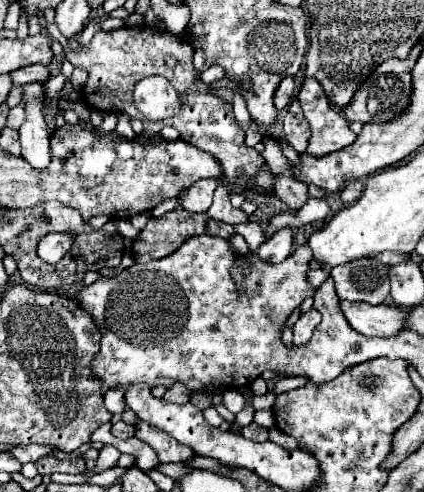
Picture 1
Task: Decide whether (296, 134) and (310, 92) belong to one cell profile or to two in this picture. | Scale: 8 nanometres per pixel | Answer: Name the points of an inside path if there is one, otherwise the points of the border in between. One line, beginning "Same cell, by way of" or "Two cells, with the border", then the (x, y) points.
Two cells, with the border (295, 97), (299, 100), (299, 103), (301, 104), (305, 119), (307, 120), (307, 123), (309, 124), (311, 130), (311, 138), (309, 139), (305, 152)

